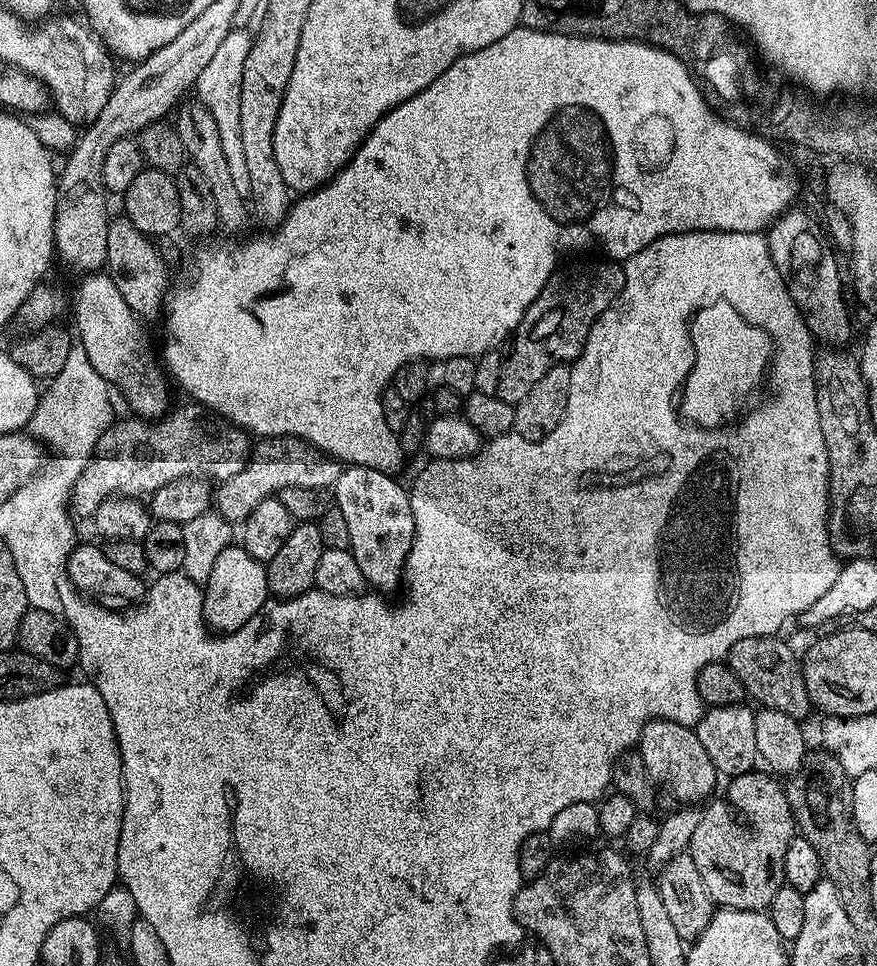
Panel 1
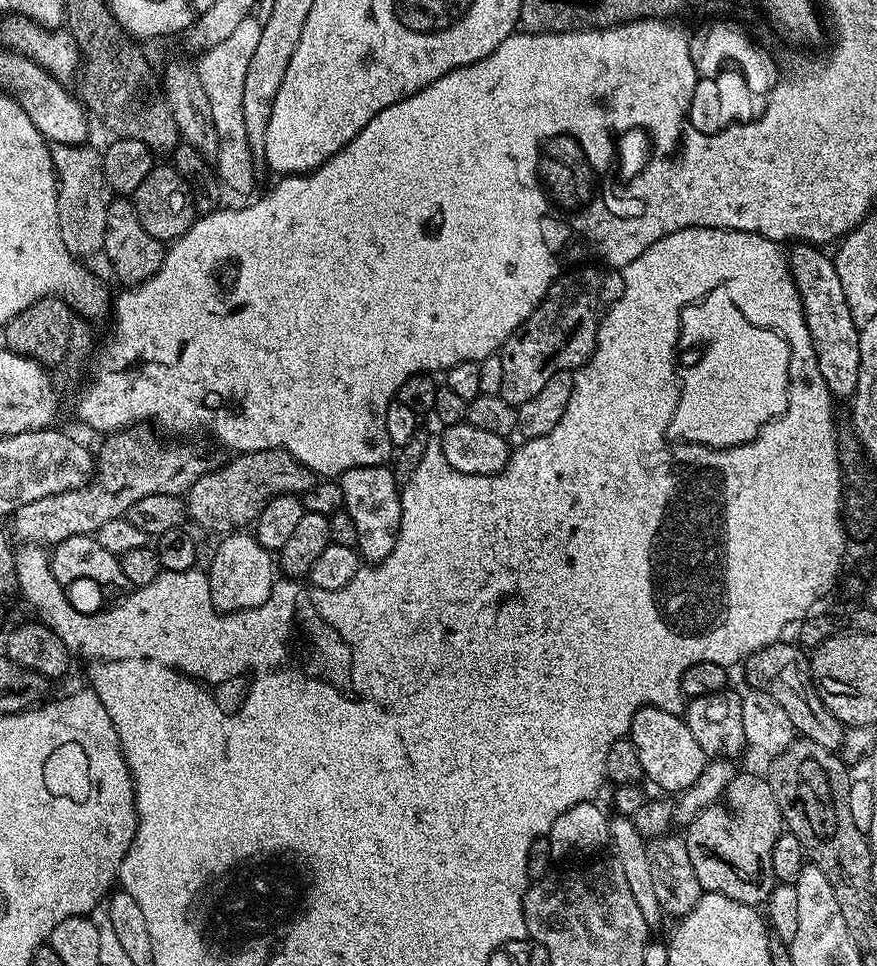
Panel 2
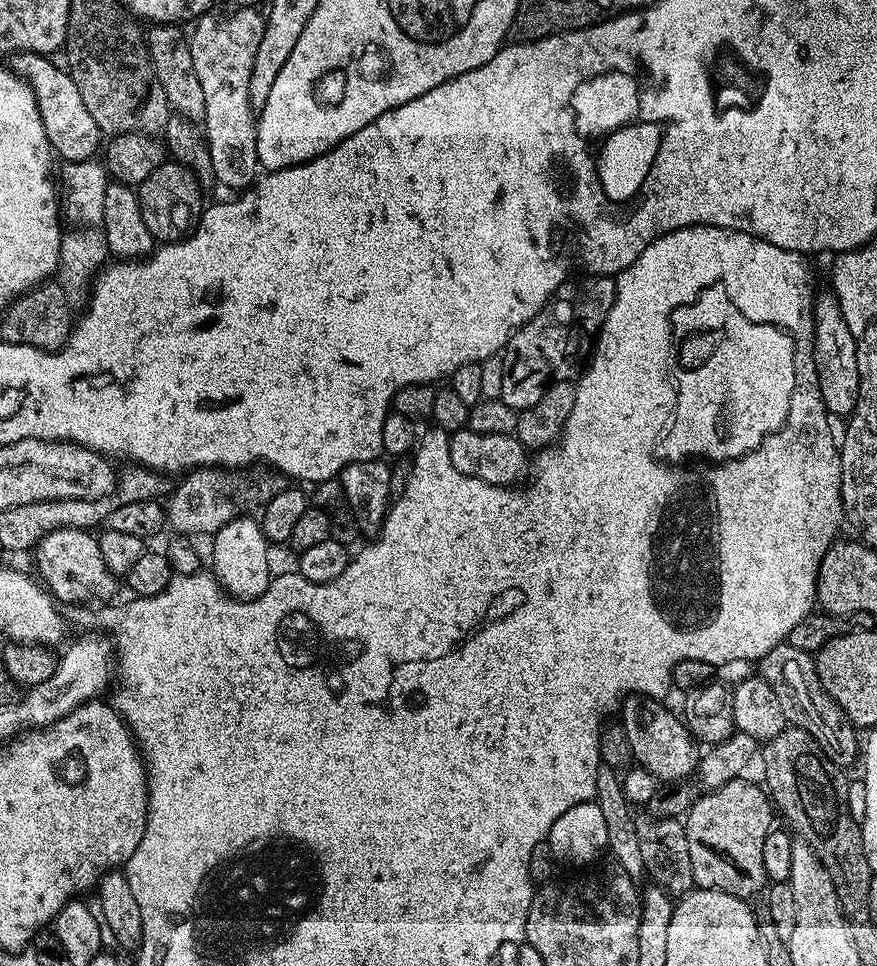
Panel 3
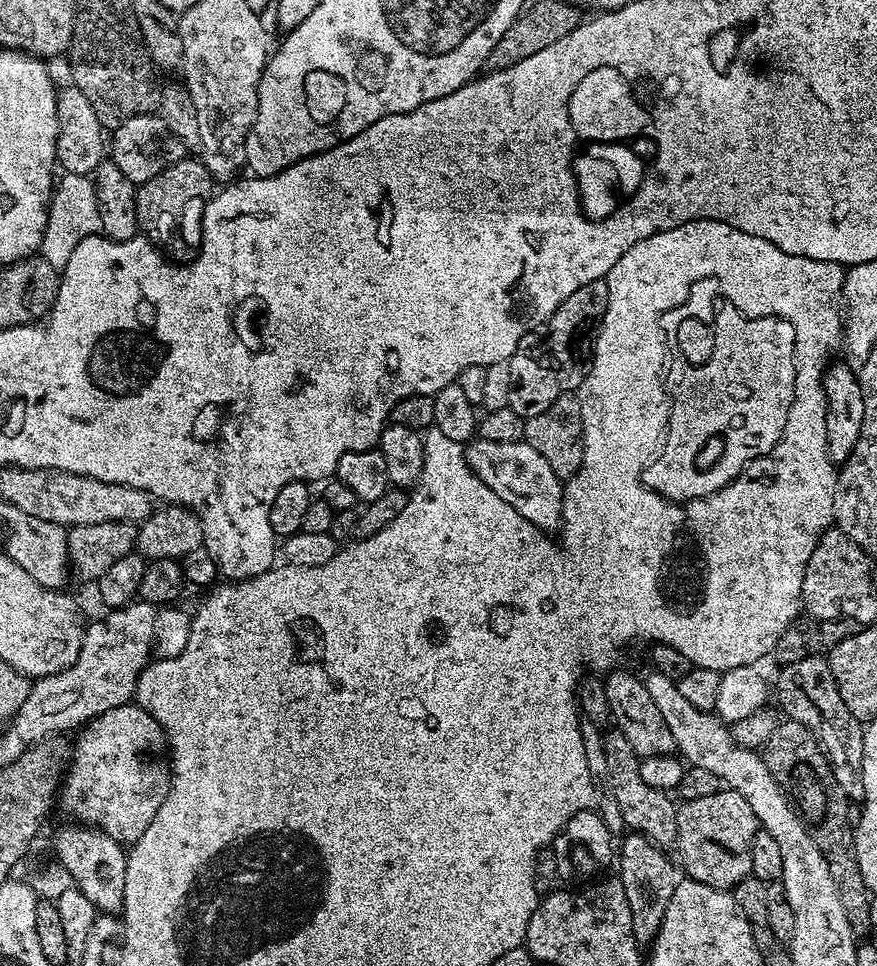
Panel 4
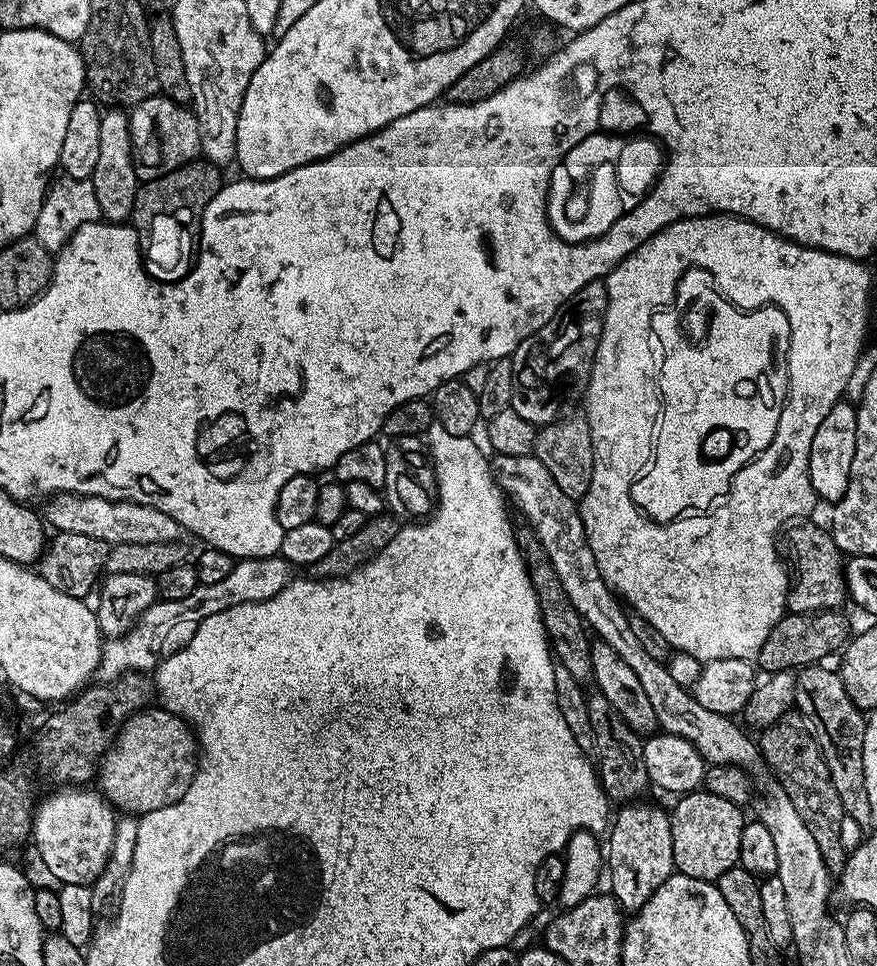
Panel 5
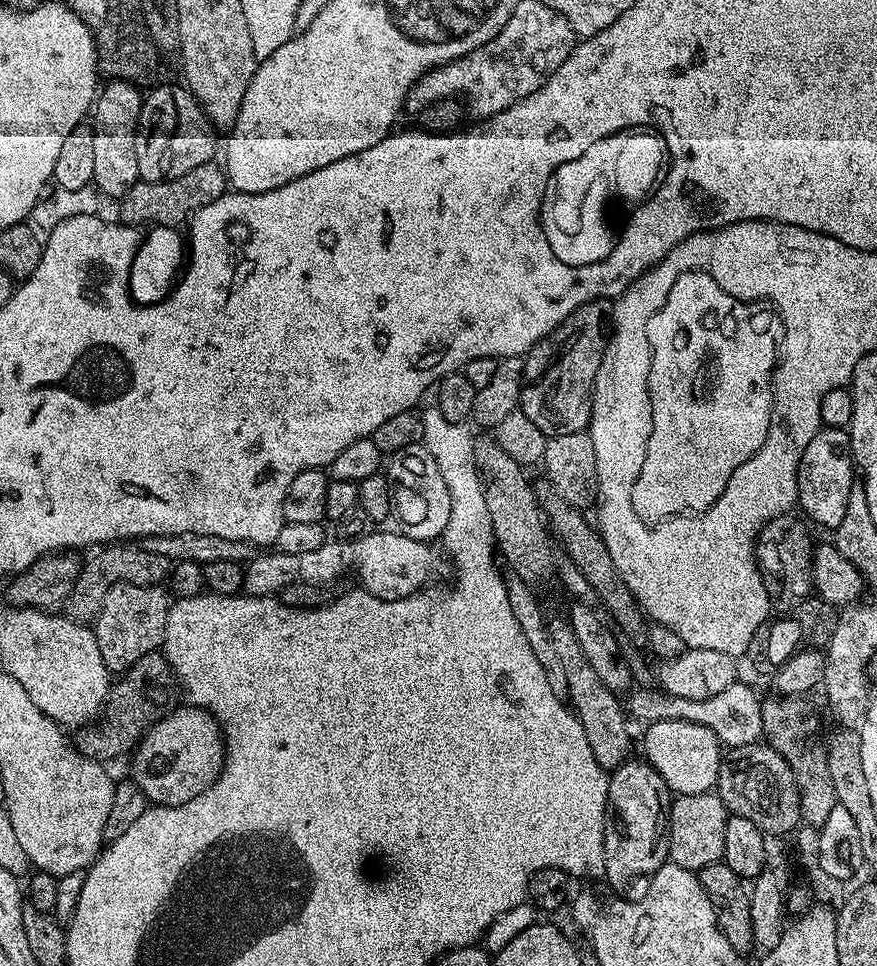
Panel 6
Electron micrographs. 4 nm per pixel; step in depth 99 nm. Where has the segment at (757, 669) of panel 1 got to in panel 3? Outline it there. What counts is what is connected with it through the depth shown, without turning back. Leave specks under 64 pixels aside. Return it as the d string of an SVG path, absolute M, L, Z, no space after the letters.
M786 642L774 646L766 655L759 657L759 675L774 690L779 704L782 706L782 714L789 725L801 728L809 732L815 740L830 753L832 761L837 768L847 769L847 764L857 763L858 729L848 716L836 703L834 698L822 686L822 682L816 673L816 661L813 653L803 652Z

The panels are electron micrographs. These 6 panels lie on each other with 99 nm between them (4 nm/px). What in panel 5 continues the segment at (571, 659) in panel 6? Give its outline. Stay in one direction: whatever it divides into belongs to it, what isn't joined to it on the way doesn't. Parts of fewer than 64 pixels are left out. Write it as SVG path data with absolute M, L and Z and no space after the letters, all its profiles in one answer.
M593 691L587 697L591 729L594 730L594 767L600 777L600 784L604 787L604 793L612 802L636 802L641 799L644 791L649 791L650 785L646 774L646 762L642 758L644 740L641 733L635 732L606 702L601 692Z

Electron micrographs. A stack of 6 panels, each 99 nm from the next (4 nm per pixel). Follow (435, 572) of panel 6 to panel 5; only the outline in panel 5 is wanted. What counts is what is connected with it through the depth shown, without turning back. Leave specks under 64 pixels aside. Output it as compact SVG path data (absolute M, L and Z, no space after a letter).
M279 554L266 558L246 558L236 560L234 570L230 570L225 580L213 582L211 586L197 583L190 598L157 599L156 603L140 615L129 632L123 632L120 636L113 636L103 641L100 650L99 679L107 682L116 680L127 672L151 673L162 657L186 647L190 638L194 638L194 630L198 630L198 626L206 618L210 618L210 614L222 614L222 610L230 610L230 606L242 606L274 598L274 594L281 592L292 579L294 579L293 565Z

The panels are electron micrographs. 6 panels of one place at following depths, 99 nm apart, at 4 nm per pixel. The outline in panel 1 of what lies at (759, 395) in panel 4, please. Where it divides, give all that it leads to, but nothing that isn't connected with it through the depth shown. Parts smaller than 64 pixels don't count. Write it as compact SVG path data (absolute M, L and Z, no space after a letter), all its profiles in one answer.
M715 300L705 308L699 308L693 317L692 345L696 351L694 366L684 379L684 397L680 403L680 413L685 420L699 421L701 424L719 426L720 423L730 422L736 412L756 391L760 383L765 383L770 372L773 346L772 338L765 329L754 326L728 300Z

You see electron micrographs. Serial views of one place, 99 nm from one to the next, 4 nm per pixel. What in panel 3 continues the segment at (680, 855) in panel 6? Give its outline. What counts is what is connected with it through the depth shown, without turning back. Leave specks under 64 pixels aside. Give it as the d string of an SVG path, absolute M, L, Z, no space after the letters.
M748 778L726 782L726 786L697 795L694 806L688 815L683 817L686 843L690 846L690 870L694 870L695 887L717 888L720 892L741 898L753 898L752 896L758 895L760 891L760 895L765 891L769 879L766 866L762 863L762 845L766 843L766 834L774 828L774 804L769 793L757 784L751 784Z

